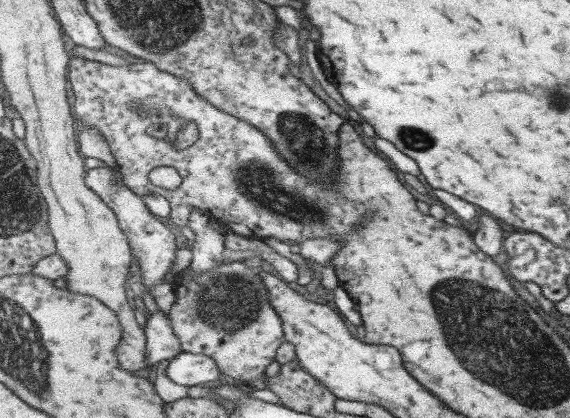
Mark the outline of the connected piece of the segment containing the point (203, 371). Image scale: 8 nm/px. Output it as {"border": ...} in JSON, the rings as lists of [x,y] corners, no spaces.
{"border":[[[181,352],[169,361],[166,376],[179,385],[190,387],[219,381],[222,373],[218,363],[208,355]]]}

